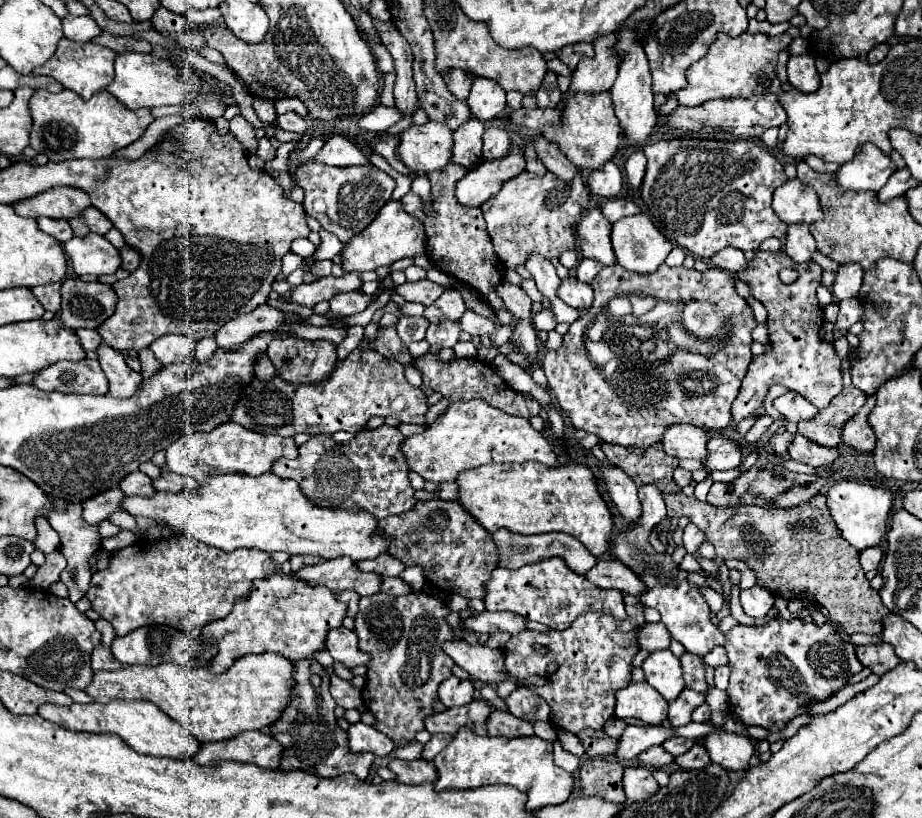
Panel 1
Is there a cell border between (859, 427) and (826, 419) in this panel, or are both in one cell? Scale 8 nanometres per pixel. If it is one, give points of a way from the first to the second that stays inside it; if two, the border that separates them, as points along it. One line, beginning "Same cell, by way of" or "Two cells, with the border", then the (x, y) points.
Two cells, with the border (842, 443), (843, 426), (863, 407), (863, 404), (865, 404), (865, 402), (867, 401), (868, 395)

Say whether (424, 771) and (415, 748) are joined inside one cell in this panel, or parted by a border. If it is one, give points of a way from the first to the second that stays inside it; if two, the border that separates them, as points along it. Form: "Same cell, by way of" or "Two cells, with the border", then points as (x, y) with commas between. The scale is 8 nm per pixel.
Two cells, with the border (395, 757), (400, 758), (401, 760), (406, 760), (407, 762), (412, 762), (413, 760), (420, 760), (422, 757)

